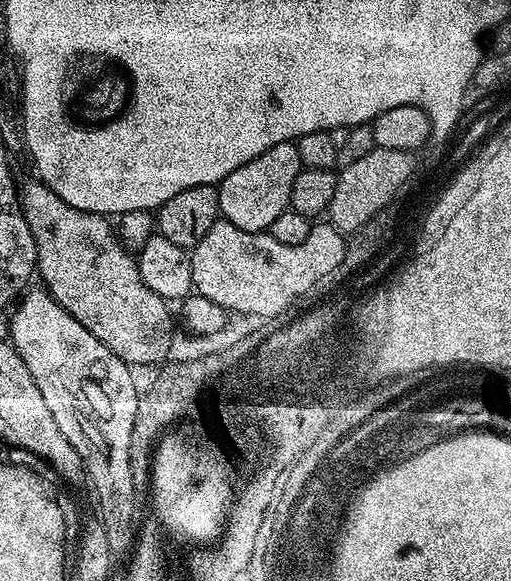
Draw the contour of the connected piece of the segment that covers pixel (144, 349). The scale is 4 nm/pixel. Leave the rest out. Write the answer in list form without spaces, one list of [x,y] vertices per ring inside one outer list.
[[[37,177],[21,180],[18,192],[18,204],[22,207],[24,221],[28,221],[28,229],[32,229],[32,237],[36,241],[36,257],[38,265],[36,268],[37,278],[42,278],[41,286],[50,292],[53,299],[96,341],[104,344],[116,357],[120,357],[128,365],[148,366],[158,364],[163,357],[162,351],[166,349],[166,339],[170,339],[172,331],[176,328],[175,321],[170,320],[171,304],[162,299],[145,284],[138,269],[137,258],[126,247],[116,234],[115,228],[110,228],[111,220],[105,215],[88,213],[84,209],[76,209],[68,205],[47,183],[43,183]]]

